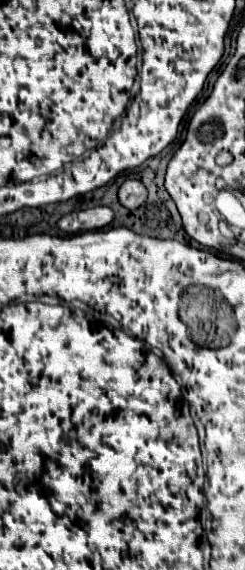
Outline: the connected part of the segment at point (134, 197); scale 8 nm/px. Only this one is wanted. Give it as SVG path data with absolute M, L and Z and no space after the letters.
M126 179L118 189L118 199L128 209L140 207L146 201L146 195L148 195L148 191L142 185L142 181L138 181L138 179Z

